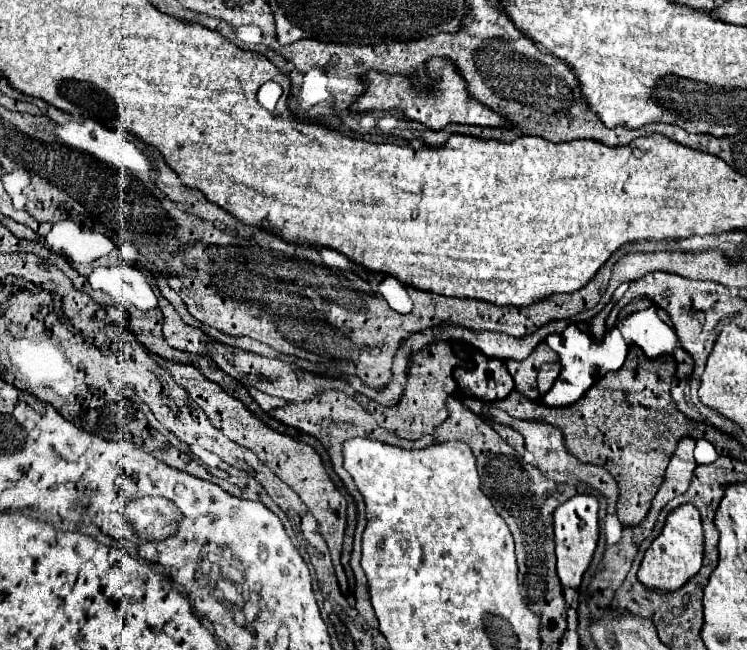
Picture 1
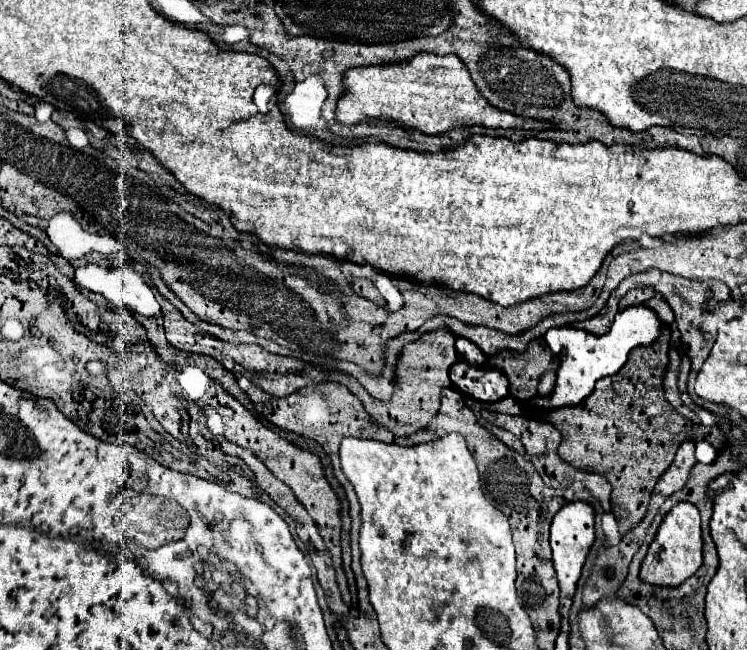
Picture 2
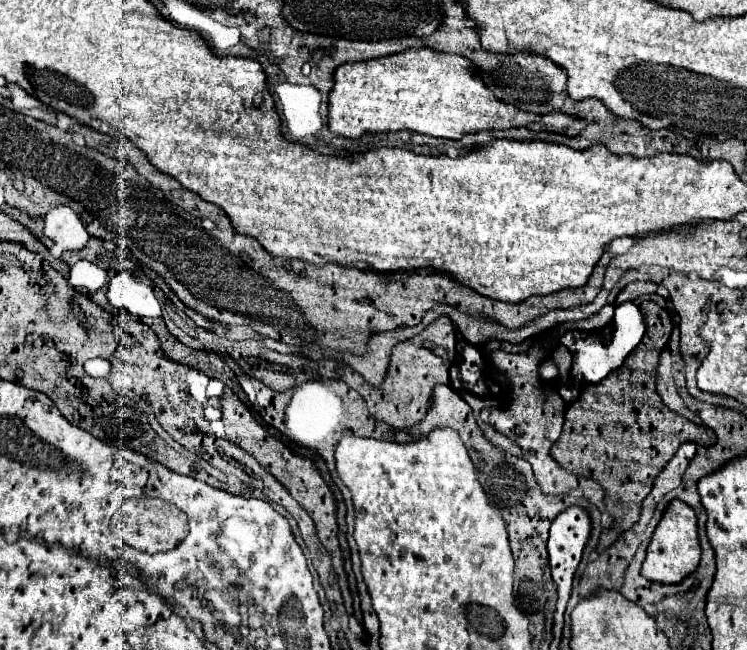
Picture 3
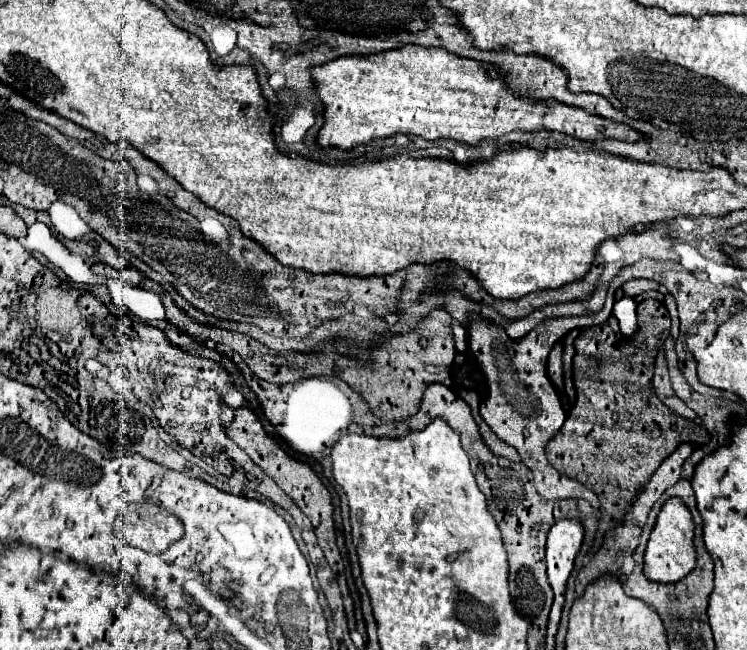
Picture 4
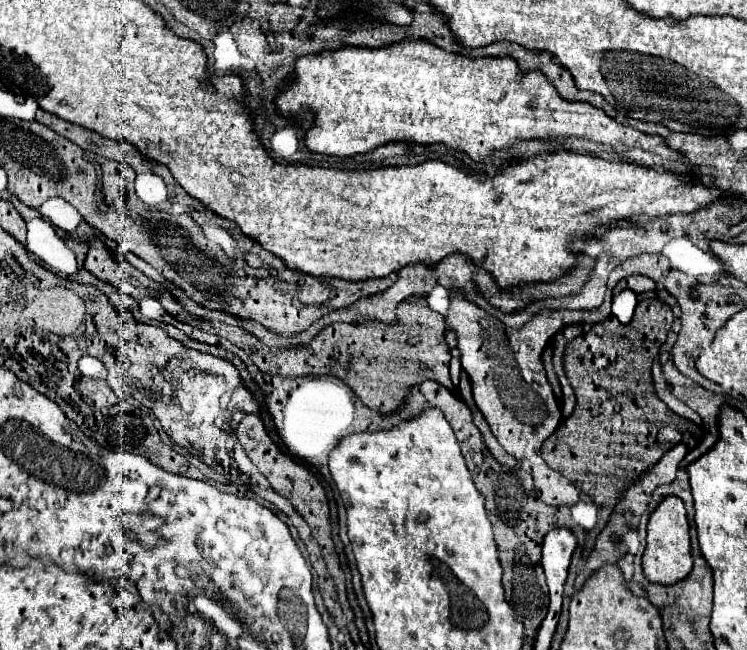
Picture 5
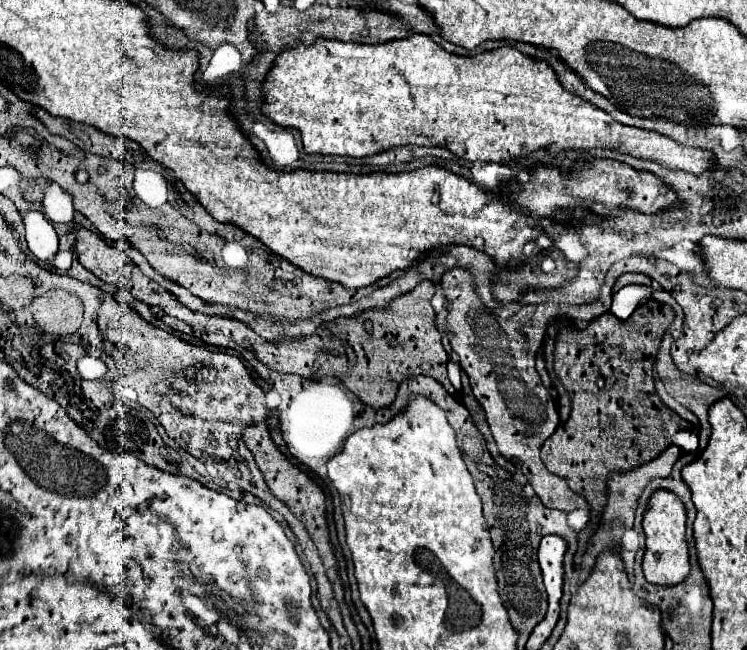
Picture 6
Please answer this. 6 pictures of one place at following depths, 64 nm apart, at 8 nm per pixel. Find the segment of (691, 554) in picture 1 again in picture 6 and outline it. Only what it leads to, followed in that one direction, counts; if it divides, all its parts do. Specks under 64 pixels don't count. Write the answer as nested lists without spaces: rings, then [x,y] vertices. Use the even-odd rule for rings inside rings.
[[[658,490],[650,498],[648,512],[644,516],[644,534],[646,534],[646,552],[642,568],[646,580],[660,586],[680,584],[690,572],[688,544],[686,544],[686,514],[682,500],[666,490]]]

